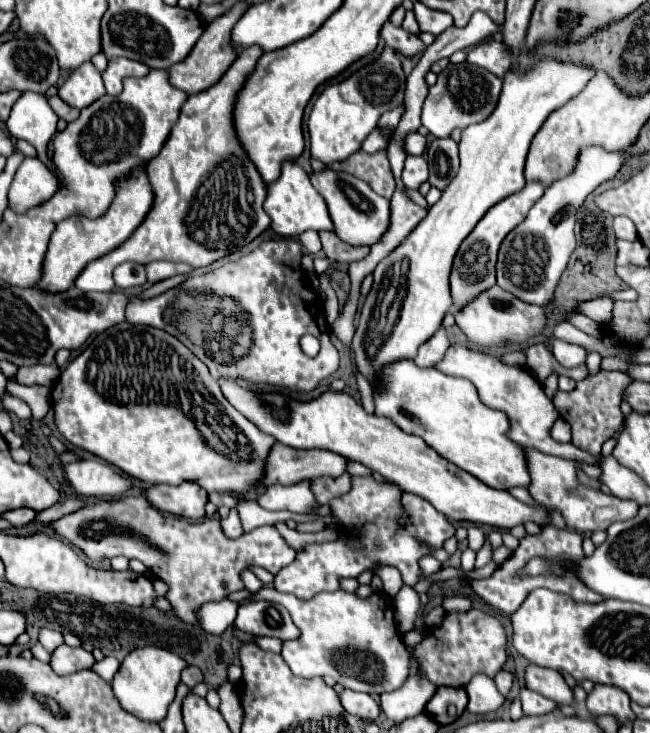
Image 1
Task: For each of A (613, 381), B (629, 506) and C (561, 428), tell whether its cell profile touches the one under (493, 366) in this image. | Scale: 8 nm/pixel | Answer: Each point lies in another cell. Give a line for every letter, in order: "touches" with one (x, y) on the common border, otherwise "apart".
A: touches (584, 451)
B: touches (551, 454)
C: touches (552, 437)

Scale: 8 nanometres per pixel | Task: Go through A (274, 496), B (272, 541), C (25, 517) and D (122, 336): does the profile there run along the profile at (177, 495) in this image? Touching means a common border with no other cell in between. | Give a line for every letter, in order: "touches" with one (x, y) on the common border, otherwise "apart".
A: apart
B: touches (171, 514)
C: apart
D: touches (182, 483)

